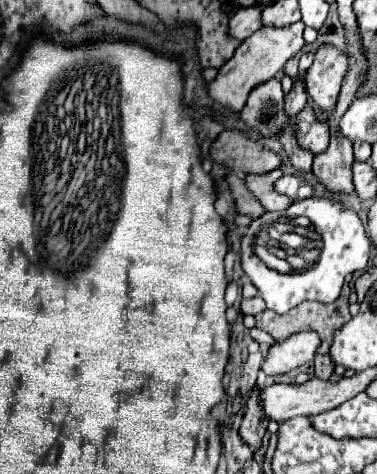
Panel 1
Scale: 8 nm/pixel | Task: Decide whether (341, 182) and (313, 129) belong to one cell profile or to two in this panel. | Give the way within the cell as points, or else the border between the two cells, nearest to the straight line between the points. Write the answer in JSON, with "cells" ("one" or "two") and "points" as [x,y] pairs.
{"cells":"two","points":[[315,155],[322,153],[322,150],[325,150],[328,147],[330,137],[330,124]]}

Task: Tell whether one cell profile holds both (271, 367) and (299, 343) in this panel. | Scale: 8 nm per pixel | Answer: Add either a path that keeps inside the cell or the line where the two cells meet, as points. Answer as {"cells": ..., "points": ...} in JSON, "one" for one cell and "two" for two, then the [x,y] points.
{"cells":"one","points":[[285,355]]}

